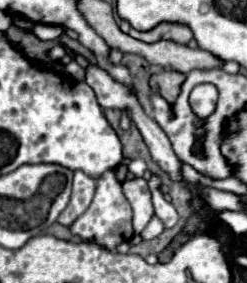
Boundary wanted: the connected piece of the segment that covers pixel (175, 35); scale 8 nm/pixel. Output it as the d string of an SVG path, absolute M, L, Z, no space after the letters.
M159 24L151 32L135 32L129 30L129 36L141 42L157 42L157 40L171 40L175 44L189 44L193 40L193 32L183 24Z

